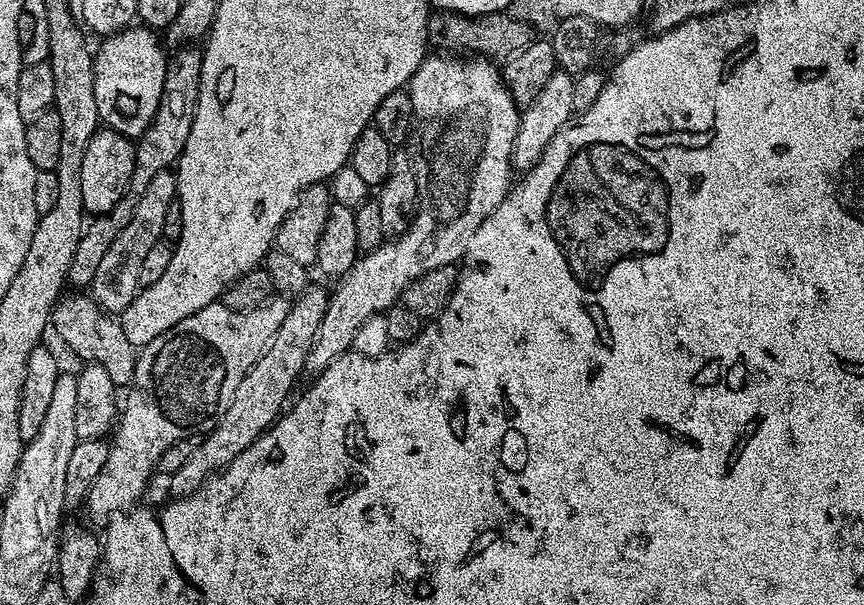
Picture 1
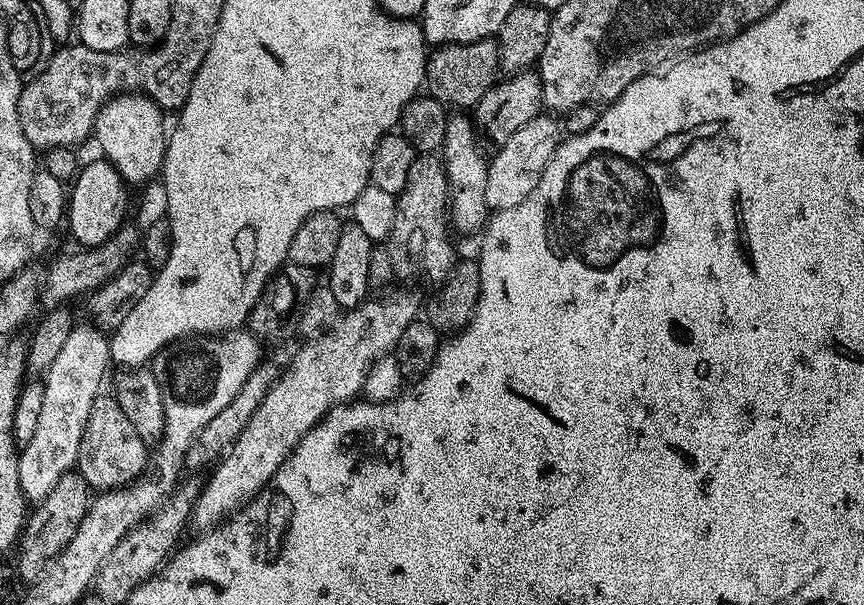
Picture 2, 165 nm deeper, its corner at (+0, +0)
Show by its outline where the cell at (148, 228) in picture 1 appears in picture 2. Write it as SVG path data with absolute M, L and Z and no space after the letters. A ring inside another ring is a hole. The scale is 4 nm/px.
M73 334L62 346L54 366L42 381L42 414L38 416L34 438L21 449L19 460L19 485L25 499L35 504L45 500L56 487L63 483L70 470L76 468L78 450L86 422L97 405L96 395L100 383L110 369L110 344L100 336Z

